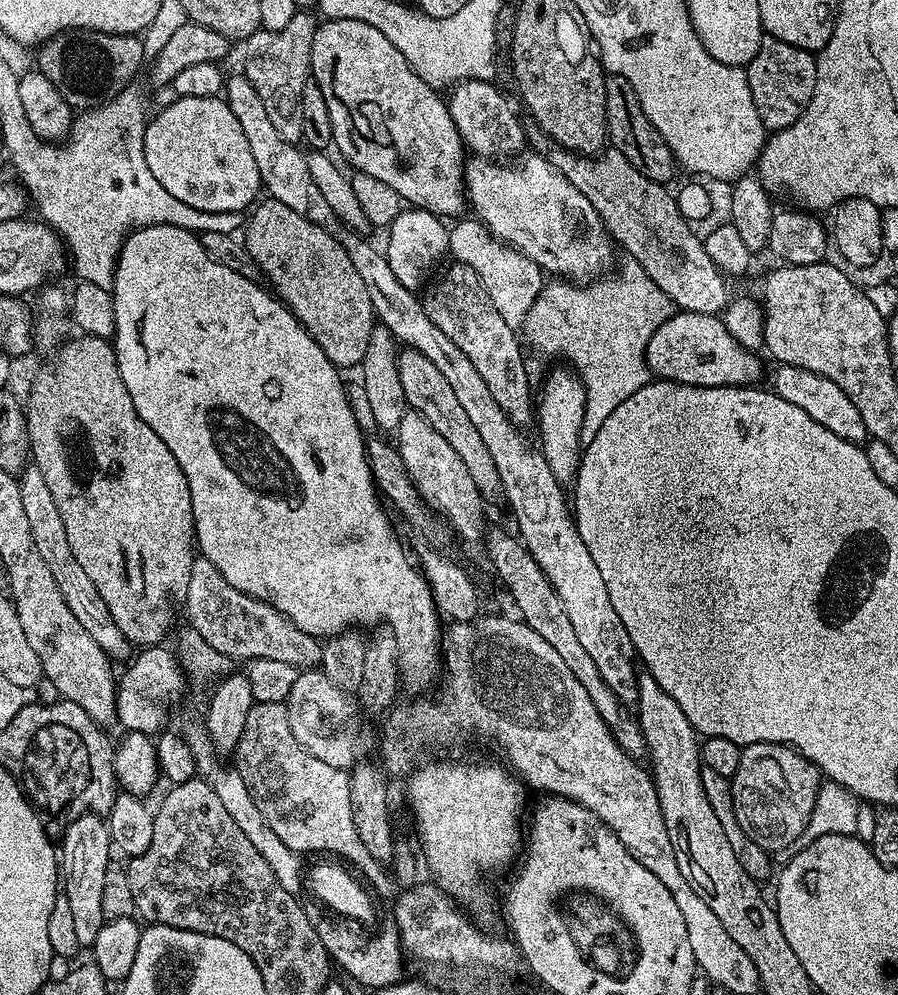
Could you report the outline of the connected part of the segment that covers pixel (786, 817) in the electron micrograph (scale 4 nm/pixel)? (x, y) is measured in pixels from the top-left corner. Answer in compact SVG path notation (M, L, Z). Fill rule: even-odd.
M745 744L740 750L740 765L731 776L732 802L738 826L753 842L758 842L770 854L780 852L806 830L814 808L814 798L822 783L822 773L816 765L786 744Z

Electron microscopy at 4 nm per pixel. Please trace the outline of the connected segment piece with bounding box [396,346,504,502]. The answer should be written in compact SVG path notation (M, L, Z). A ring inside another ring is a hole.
M405 347L396 357L398 362L398 378L402 380L402 394L404 395L405 405L411 411L422 414L450 446L458 453L458 458L462 458L462 463L466 465L466 470L470 473L470 478L474 478L474 486L478 486L478 494L486 502L500 500L503 497L502 478L498 478L498 466L494 466L494 457L490 455L490 450L486 442L482 442L482 434L470 423L470 418L466 415L466 410L462 402L454 395L454 390L450 382L446 382L446 374L426 358L416 348Z

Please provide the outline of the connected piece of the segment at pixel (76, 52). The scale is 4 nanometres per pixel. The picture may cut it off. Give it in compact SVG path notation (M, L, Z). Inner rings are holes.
M72 30L67 34L51 36L39 45L35 67L66 98L74 110L87 110L109 104L141 72L146 64L144 42L139 35L123 36L113 32Z

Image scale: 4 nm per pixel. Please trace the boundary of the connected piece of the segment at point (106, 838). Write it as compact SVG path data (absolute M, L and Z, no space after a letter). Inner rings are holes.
M80 816L63 829L64 841L58 844L58 880L62 885L62 895L72 911L78 942L90 946L98 938L105 918L102 914L102 885L106 882L108 856L114 852L114 845L107 823L101 817Z

